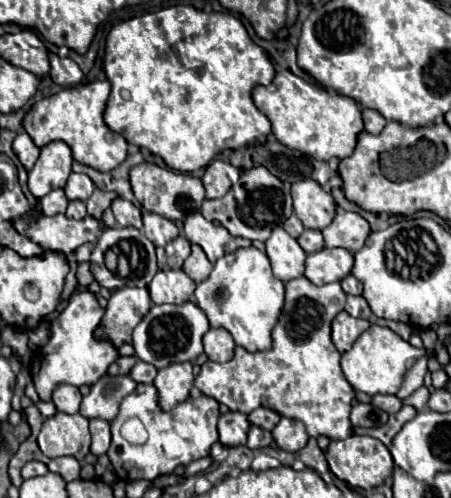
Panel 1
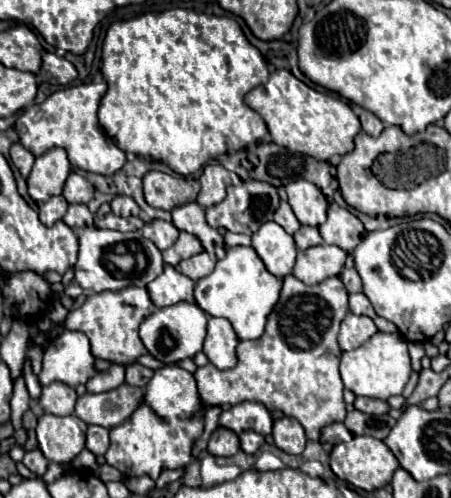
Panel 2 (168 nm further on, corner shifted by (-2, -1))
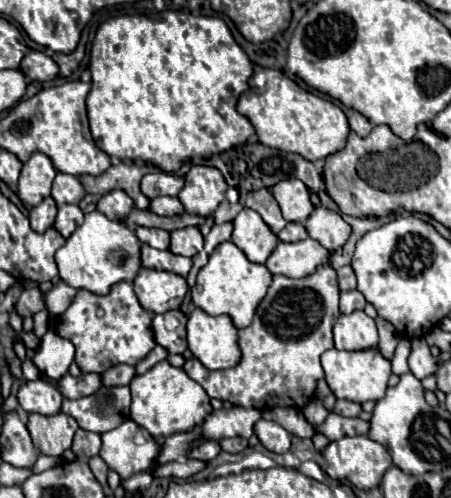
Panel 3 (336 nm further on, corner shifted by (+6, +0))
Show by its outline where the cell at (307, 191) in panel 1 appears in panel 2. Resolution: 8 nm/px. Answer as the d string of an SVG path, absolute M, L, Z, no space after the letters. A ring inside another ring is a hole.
M296 180L286 186L288 204L292 206L296 218L304 226L324 224L328 202L318 186L308 180Z

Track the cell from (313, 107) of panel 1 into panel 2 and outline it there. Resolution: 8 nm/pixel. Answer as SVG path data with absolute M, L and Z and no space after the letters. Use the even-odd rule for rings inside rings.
M274 70L266 84L256 86L244 96L244 102L262 116L272 136L272 142L316 160L328 160L334 154L348 154L354 150L354 136L360 132L360 120L352 108L332 96L318 92L298 80L290 70Z

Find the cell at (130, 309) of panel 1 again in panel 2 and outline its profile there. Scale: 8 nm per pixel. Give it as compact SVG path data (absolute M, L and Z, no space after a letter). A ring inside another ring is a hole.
M128 286L118 292L108 290L108 292L100 292L100 294L88 294L86 302L68 314L68 318L64 320L64 326L68 330L80 330L88 336L94 358L102 358L112 364L128 366L128 364L134 364L140 356L148 354L148 350L144 348L144 344L138 336L138 326L154 310L156 310L156 306L150 302L146 288Z

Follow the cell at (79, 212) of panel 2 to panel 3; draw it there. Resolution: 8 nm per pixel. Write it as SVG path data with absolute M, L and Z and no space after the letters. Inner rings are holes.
M62 205L58 209L58 217L56 217L56 223L54 227L60 231L62 237L70 237L84 221L84 213L80 211L78 205Z

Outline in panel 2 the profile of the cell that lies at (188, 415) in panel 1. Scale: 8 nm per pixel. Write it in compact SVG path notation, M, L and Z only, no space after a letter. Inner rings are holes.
M140 404L138 410L128 418L128 422L116 426L110 430L110 448L106 452L106 462L114 468L118 468L126 478L130 476L150 476L156 480L162 470L170 468L184 468L192 462L192 444L202 432L202 418L204 414L198 414L190 420L162 420L148 406Z

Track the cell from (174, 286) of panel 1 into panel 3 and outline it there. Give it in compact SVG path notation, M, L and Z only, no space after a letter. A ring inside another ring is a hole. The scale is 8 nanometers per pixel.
M142 269L134 279L134 291L146 311L166 313L182 305L188 293L188 283L172 271Z

